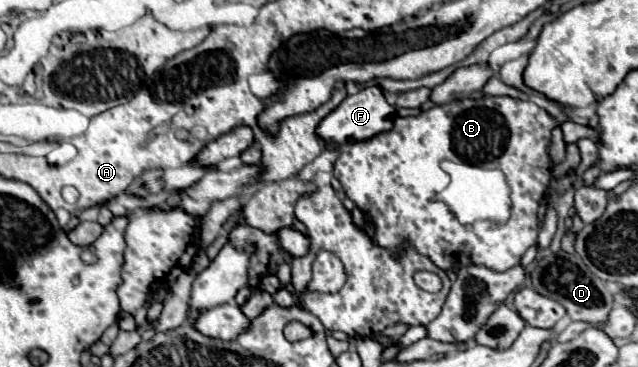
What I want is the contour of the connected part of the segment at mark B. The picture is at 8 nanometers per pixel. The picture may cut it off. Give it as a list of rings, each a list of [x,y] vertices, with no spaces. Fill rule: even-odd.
[[[513,97],[451,101],[415,117],[397,117],[391,131],[379,133],[369,141],[341,145],[337,149],[339,155],[333,165],[333,175],[339,179],[347,199],[351,199],[363,211],[363,215],[371,217],[375,227],[375,241],[389,253],[399,255],[399,245],[407,239],[417,253],[429,257],[443,271],[459,269],[465,265],[483,265],[493,271],[507,271],[519,265],[521,255],[537,241],[537,205],[551,181],[553,163],[547,151],[551,143],[551,131],[565,121],[569,121],[567,113],[553,117],[535,103]],[[443,159],[467,161],[487,169],[501,169],[511,185],[511,219],[499,227],[493,227],[489,223],[461,225],[443,203],[433,201],[437,191],[443,191],[445,187],[445,173],[439,167]]]

